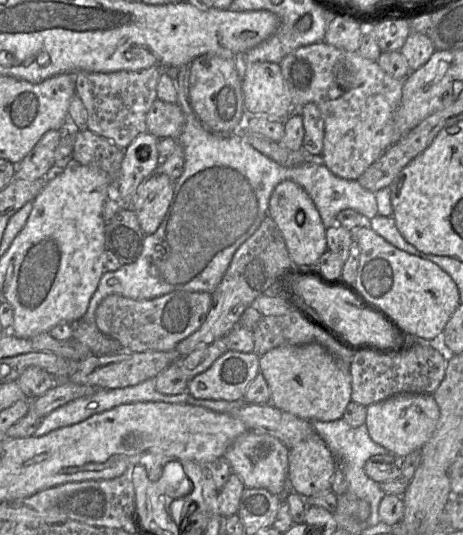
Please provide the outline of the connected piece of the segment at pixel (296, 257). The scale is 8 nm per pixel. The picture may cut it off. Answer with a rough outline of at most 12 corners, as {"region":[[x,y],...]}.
{"region":[[282,181],[268,215],[292,263],[317,265],[326,228],[306,191]]}

